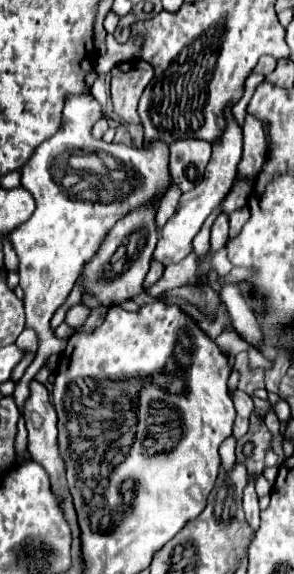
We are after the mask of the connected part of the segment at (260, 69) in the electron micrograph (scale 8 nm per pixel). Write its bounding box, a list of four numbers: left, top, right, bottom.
[252,56,276,74]

